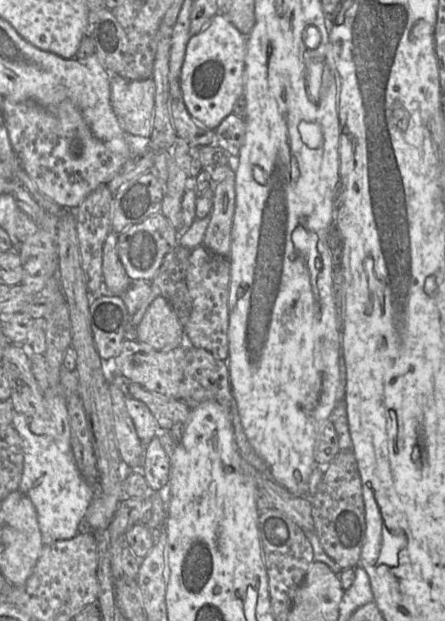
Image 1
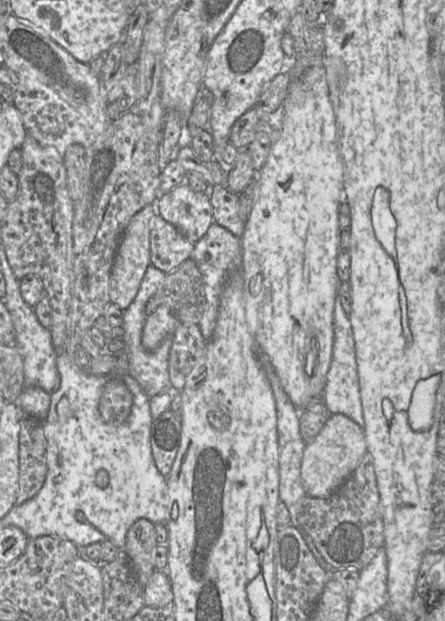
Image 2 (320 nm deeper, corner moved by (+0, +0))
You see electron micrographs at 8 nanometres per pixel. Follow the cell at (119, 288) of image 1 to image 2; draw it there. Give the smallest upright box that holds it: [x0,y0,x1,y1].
[110,203,157,311]

